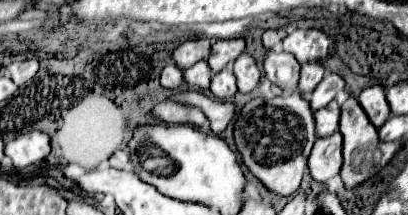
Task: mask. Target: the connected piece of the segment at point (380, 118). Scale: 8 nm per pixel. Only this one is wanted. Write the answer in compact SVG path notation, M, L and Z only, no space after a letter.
M381 85L365 87L359 93L357 99L359 99L363 111L367 113L369 121L375 127L381 127L387 121L387 117L389 117L389 105L387 105L387 99L385 99L385 89Z

